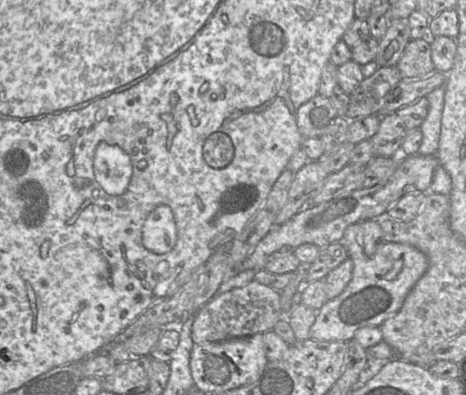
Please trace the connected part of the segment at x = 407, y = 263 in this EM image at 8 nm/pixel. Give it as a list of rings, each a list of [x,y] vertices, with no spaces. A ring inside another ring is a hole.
[[[360,222],[345,229],[342,242],[354,264],[353,275],[344,291],[317,311],[317,318],[310,328],[310,338],[317,341],[348,342],[359,328],[380,327],[400,310],[407,294],[429,266],[424,253],[404,243],[385,242],[374,256],[367,257],[361,244]]]

